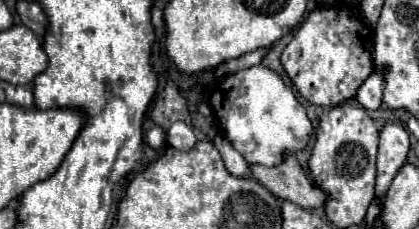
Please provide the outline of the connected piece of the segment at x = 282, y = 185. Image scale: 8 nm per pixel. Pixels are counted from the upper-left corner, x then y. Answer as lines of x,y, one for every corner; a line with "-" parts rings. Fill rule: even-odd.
286,154
284,162
280,166
250,166
254,178
266,186
274,196
290,200
306,210
320,208
328,202
328,194
310,182
304,168
300,166
298,158
294,154

